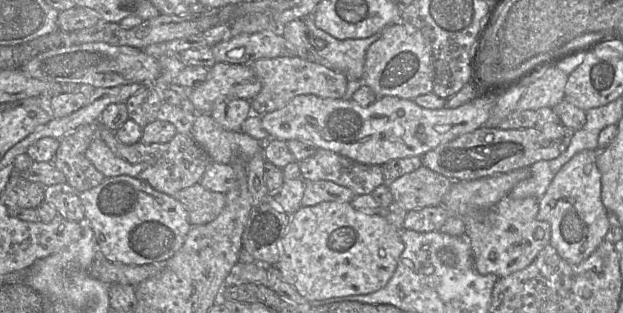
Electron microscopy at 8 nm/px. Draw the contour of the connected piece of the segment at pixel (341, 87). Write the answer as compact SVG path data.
M291 54L259 59L249 65L261 83L261 91L250 101L252 112L261 116L284 108L293 98L300 95L343 99L348 85L348 79L344 74Z

